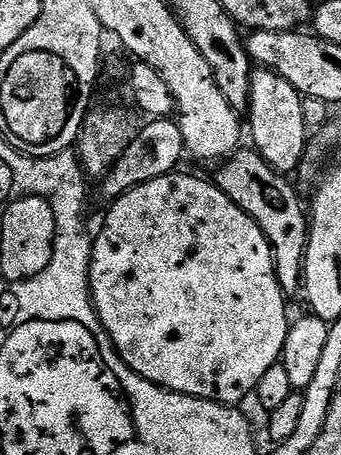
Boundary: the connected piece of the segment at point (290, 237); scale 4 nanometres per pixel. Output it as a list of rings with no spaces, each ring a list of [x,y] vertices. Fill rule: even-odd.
[[[238,150],[220,165],[215,177],[218,188],[256,222],[267,238],[273,255],[273,269],[281,291],[286,297],[298,295],[303,284],[305,247],[309,245],[309,216],[301,205],[297,192],[288,184],[286,177],[276,172],[256,150]]]

